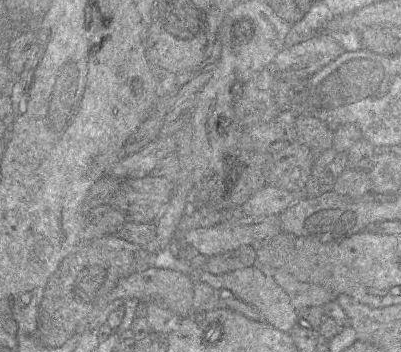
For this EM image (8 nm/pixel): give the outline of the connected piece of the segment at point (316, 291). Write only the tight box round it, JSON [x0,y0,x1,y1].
[255,263,337,310]

